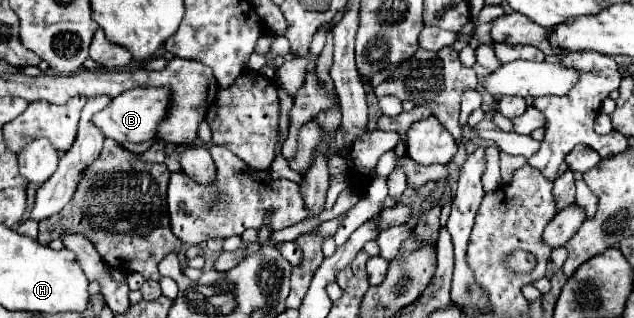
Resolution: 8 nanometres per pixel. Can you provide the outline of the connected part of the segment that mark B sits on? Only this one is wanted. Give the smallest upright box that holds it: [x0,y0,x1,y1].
[93,87,171,143]

